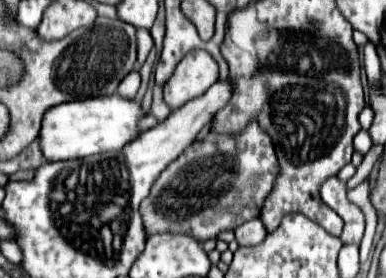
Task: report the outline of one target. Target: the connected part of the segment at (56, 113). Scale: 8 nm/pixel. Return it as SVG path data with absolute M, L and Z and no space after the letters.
M119 93L71 101L49 109L41 127L41 151L47 161L81 159L107 151L121 151L139 135L139 121L147 115L137 99L123 99Z

